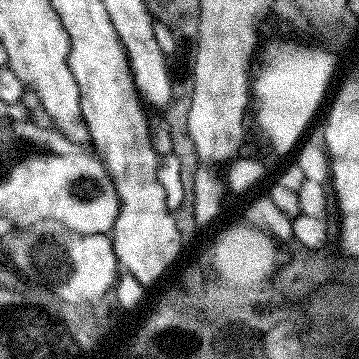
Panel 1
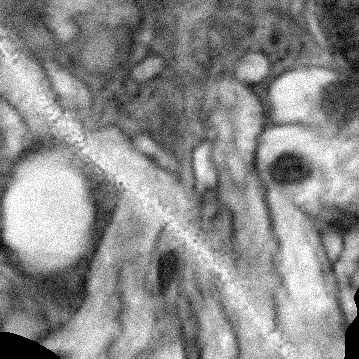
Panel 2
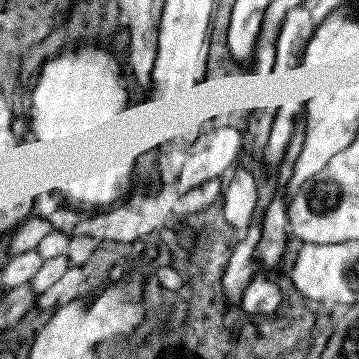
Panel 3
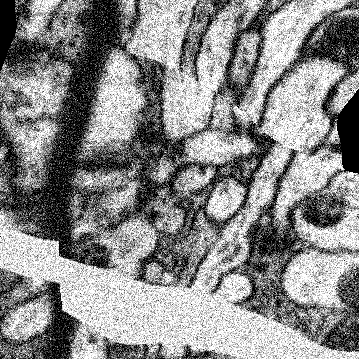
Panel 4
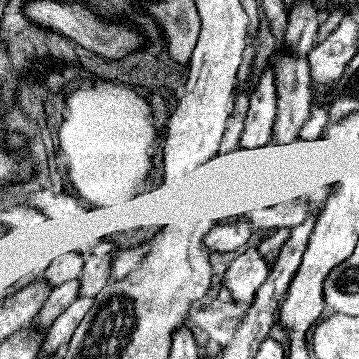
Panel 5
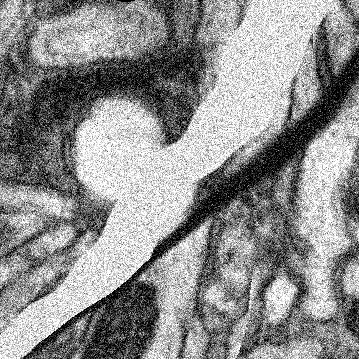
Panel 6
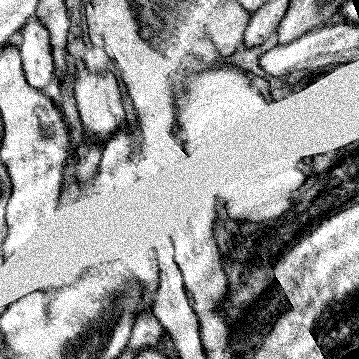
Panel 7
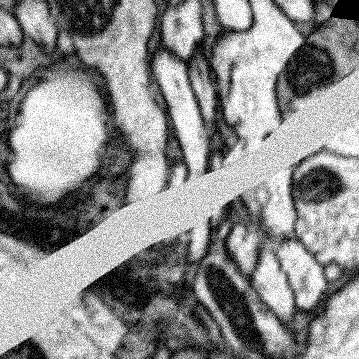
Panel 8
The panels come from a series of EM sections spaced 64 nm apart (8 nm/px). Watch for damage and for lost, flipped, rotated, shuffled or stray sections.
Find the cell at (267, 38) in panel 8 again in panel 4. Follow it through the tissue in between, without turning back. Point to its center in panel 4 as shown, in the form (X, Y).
(295, 123)

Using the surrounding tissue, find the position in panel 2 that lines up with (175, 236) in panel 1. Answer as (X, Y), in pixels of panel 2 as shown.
(204, 117)

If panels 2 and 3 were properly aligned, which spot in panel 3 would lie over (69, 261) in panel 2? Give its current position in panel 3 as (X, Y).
(110, 59)

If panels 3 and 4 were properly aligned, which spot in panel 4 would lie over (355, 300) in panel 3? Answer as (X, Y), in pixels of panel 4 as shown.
(340, 307)

